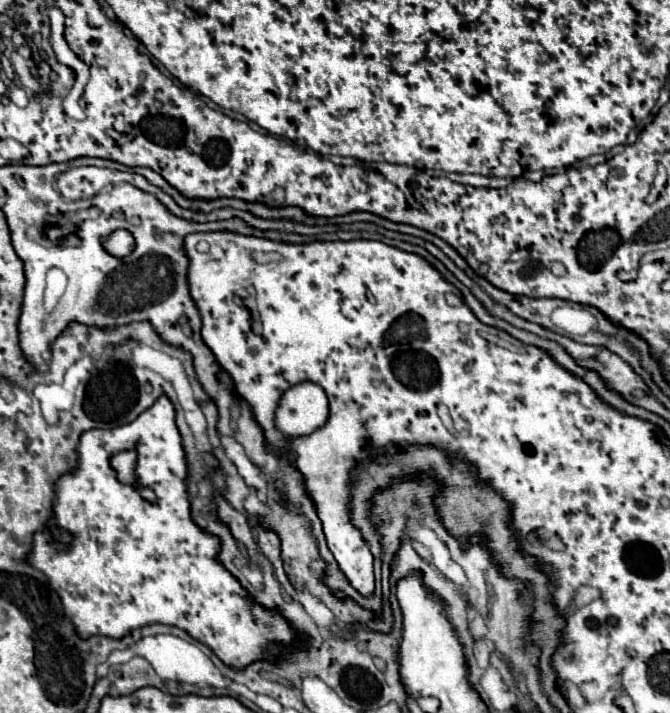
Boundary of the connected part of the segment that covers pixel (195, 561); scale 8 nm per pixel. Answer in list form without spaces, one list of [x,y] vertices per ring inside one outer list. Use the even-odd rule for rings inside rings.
[[[159,397],[143,413],[145,417],[137,417],[129,425],[109,429],[109,431],[91,429],[81,435],[79,449],[77,449],[79,469],[59,479],[57,499],[53,507],[55,517],[51,519],[51,525],[57,523],[59,527],[67,529],[75,539],[69,547],[65,547],[63,543],[53,541],[51,531],[35,533],[29,563],[49,577],[51,587],[61,595],[65,611],[69,611],[69,619],[75,623],[79,635],[83,637],[107,635],[107,637],[121,639],[123,635],[127,635],[127,631],[133,631],[135,627],[145,627],[147,623],[165,623],[165,625],[175,625],[179,629],[185,629],[191,637],[211,647],[223,663],[231,663],[231,667],[247,667],[251,659],[263,659],[263,655],[267,655],[269,661],[275,659],[275,651],[281,651],[281,647],[285,645],[293,645],[297,633],[275,609],[265,609],[247,599],[247,591],[239,585],[239,581],[231,577],[231,573],[227,573],[221,563],[217,563],[219,539],[215,535],[203,533],[191,521],[191,509],[189,509],[187,485],[185,485],[187,465],[185,465],[181,435],[175,425],[173,403],[167,397]],[[109,447],[115,447],[111,449],[111,453],[137,451],[135,475],[141,485],[147,485],[155,491],[157,501],[145,501],[135,487],[119,483],[109,463],[113,455],[109,453],[89,455],[89,453],[101,453],[103,449]],[[115,481],[117,481],[117,519],[107,519],[107,523],[101,523],[105,521],[105,515],[101,517],[95,507],[105,503],[103,501],[99,503],[97,495],[105,493],[109,485]]]

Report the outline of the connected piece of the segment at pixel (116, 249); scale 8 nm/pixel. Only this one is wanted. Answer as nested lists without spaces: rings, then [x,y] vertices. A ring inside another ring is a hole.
[[[115,229],[109,237],[105,237],[103,249],[105,249],[109,255],[113,255],[113,257],[123,259],[123,257],[131,255],[131,251],[135,249],[135,239],[133,239],[133,235],[131,235],[129,231],[125,231],[125,229]]]

